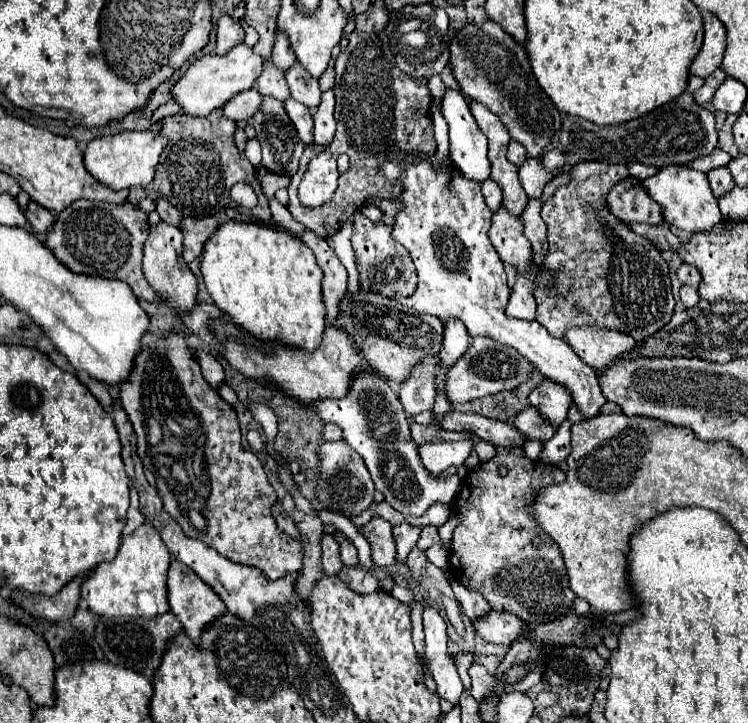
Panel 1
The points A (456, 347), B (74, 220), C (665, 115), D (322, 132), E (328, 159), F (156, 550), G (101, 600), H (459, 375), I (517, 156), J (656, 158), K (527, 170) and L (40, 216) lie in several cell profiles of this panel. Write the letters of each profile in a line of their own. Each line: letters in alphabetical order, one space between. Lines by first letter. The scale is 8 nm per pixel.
A
B
C J
D
E
F G
H
I
K
L

